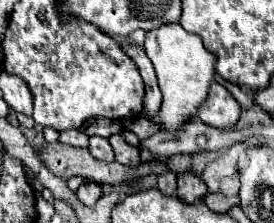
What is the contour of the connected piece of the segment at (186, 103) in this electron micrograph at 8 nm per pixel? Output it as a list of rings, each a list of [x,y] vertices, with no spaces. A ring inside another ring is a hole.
[[[166,23],[148,31],[144,47],[148,59],[154,65],[158,87],[162,91],[162,107],[154,117],[150,117],[150,121],[158,125],[162,133],[178,133],[184,129],[184,125],[198,119],[198,109],[206,101],[210,85],[216,77],[216,57],[202,45],[198,35],[184,31],[178,23]]]

